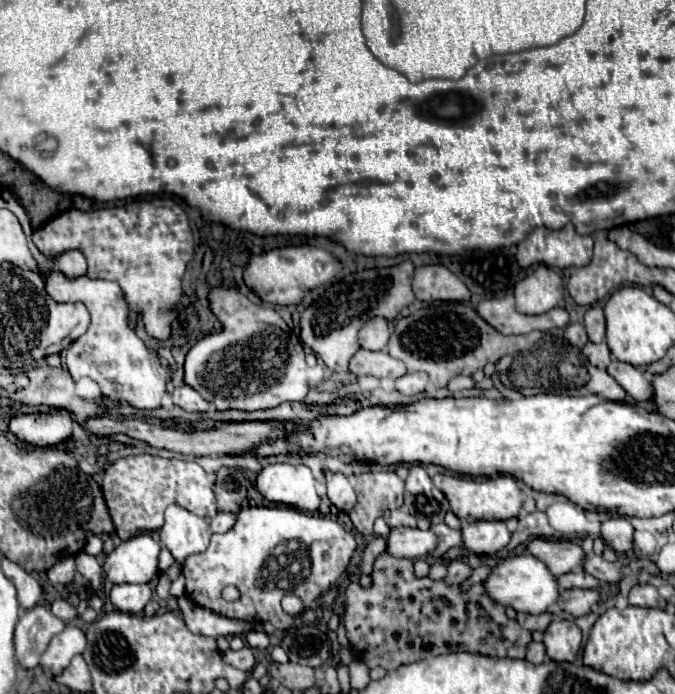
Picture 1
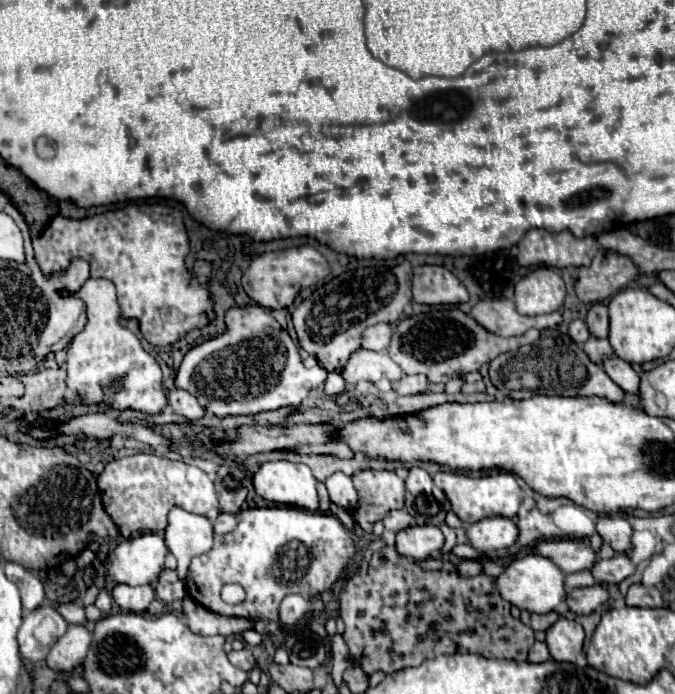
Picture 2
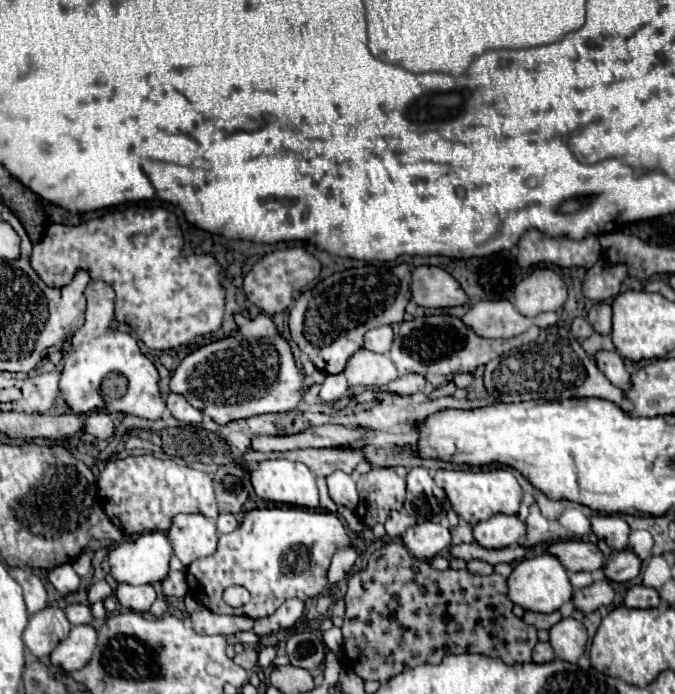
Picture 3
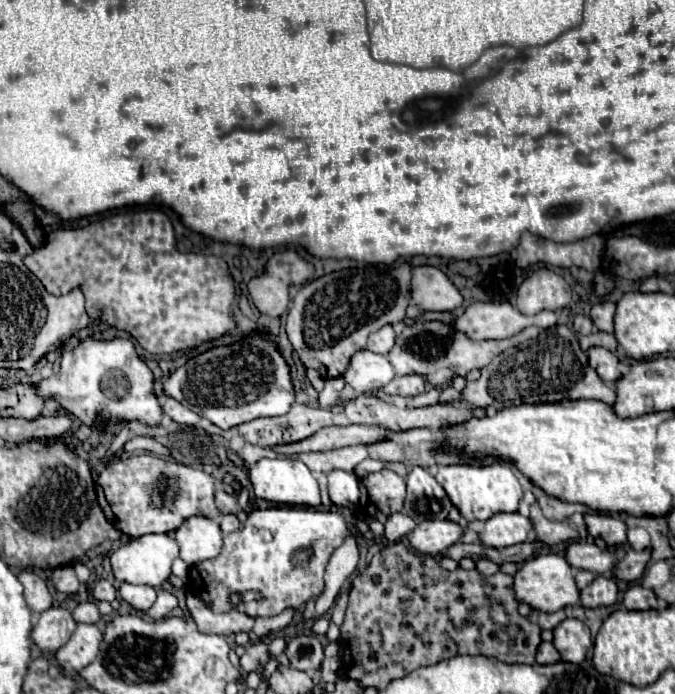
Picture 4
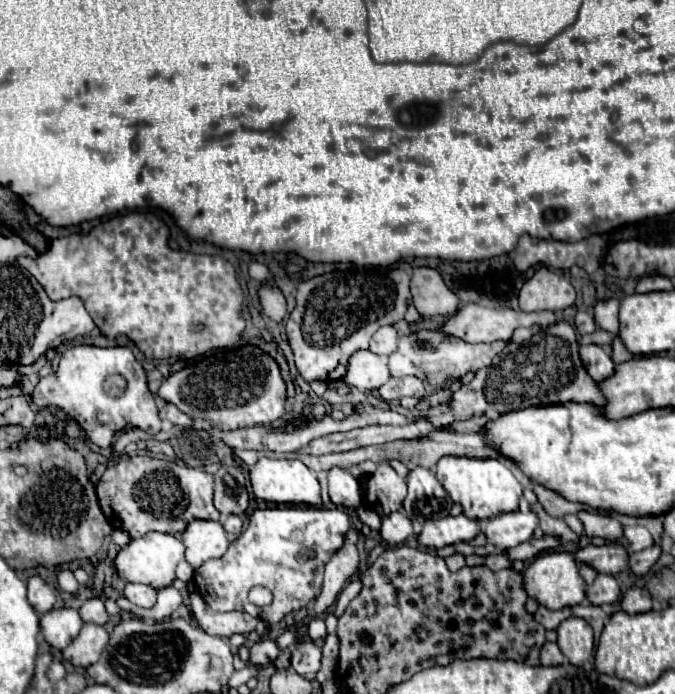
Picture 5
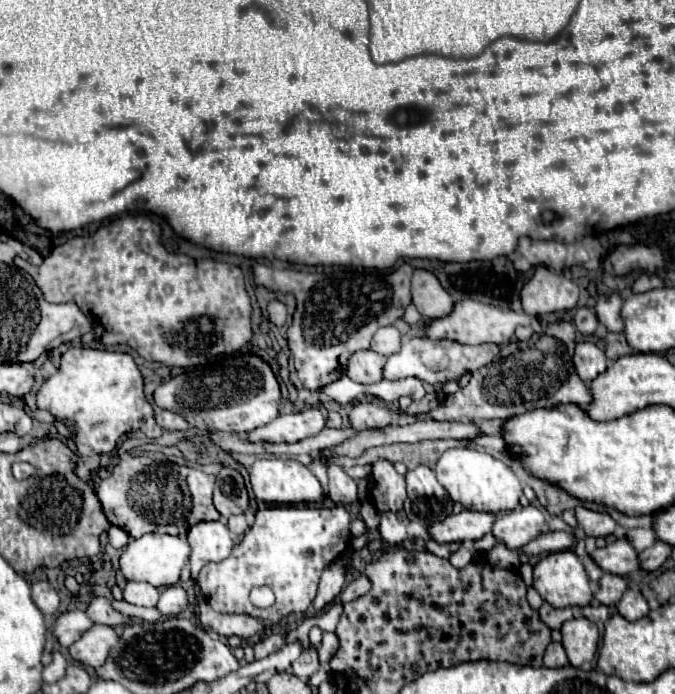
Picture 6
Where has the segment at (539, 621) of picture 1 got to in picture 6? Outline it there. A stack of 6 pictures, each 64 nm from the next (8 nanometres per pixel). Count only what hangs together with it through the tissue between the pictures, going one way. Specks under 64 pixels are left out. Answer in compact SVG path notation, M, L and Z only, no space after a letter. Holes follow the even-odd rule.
M542 604L540 618L544 620L544 624L548 624L554 630L554 628L562 628L562 624L566 620L572 620L574 616L572 616L572 608L554 608L550 604Z

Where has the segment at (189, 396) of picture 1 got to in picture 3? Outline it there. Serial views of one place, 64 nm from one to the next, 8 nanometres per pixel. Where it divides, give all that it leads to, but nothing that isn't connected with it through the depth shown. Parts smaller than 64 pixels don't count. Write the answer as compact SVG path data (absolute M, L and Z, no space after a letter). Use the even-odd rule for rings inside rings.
M170 394L166 398L166 408L170 410L170 414L184 422L184 424L196 424L196 422L202 422L202 414L196 412L182 396L176 396L176 394Z

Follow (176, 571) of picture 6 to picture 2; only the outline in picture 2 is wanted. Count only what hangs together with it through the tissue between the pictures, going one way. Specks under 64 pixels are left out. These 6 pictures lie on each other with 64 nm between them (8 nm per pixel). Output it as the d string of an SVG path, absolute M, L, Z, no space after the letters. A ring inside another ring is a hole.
M154 532L124 540L108 556L108 576L128 586L152 584L164 570L166 554L164 538Z

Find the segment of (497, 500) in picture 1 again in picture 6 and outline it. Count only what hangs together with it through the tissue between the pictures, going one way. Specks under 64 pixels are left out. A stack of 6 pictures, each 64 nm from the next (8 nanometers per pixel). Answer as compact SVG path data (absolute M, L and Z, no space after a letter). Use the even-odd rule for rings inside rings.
M452 448L442 454L436 464L436 478L448 490L454 502L460 502L468 510L486 510L486 512L502 512L516 508L522 496L522 484L516 474L500 460L490 454L476 452L472 448Z

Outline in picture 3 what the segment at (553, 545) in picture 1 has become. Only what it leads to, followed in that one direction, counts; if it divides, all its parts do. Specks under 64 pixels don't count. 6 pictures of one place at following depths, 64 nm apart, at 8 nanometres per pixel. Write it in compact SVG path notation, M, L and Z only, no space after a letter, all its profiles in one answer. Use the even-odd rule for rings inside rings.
M566 540L566 542L552 544L548 552L554 556L560 556L560 560L564 560L564 566L570 572L580 572L580 570L594 572L594 570L602 570L606 564L604 554L592 542Z

